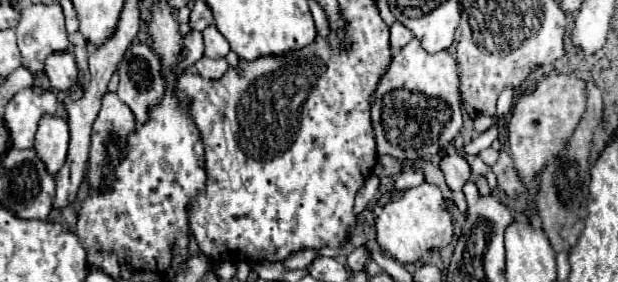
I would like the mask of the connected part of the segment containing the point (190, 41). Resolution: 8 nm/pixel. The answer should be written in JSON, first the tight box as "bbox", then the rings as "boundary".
{"bbox":[179,30,203,68],"boundary":[[[191,30],[189,34],[183,36],[185,44],[185,60],[179,64],[179,68],[191,68],[201,56],[203,56],[203,34],[199,30]]]}

